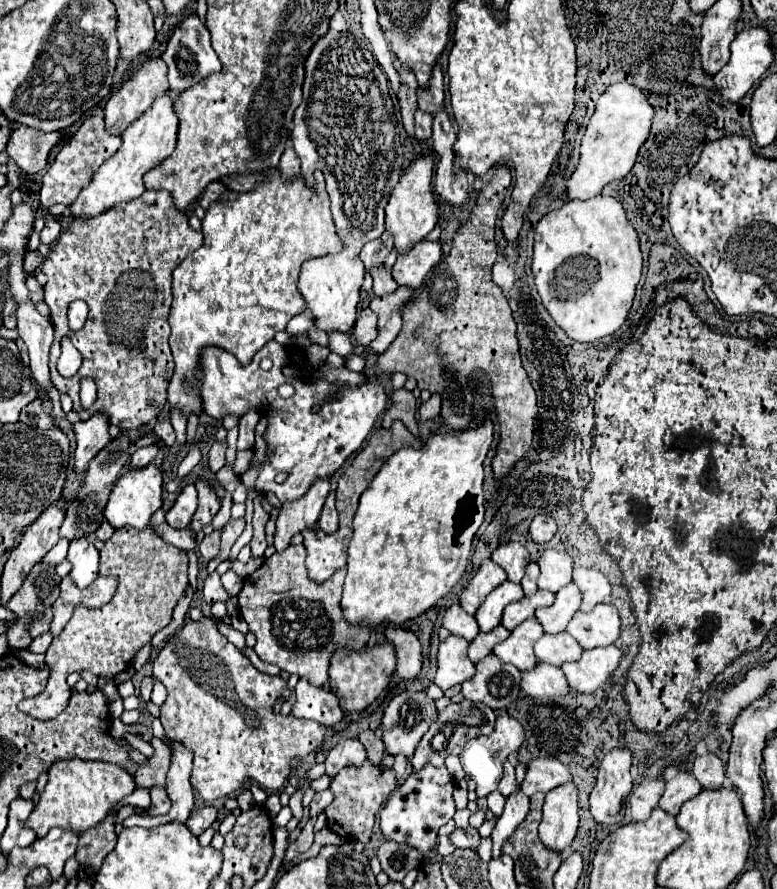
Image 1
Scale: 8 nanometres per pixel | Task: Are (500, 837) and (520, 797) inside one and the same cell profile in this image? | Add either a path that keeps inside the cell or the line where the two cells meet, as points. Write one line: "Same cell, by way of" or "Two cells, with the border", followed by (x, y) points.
Same cell, by way of (513, 819)

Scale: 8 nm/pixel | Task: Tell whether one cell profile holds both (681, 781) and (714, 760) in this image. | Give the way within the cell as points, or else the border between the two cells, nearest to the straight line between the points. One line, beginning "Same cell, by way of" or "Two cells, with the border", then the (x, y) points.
Two cells, with the border (691, 772), (694, 775), (694, 778), (696, 778), (696, 780), (700, 782), (703, 789)

